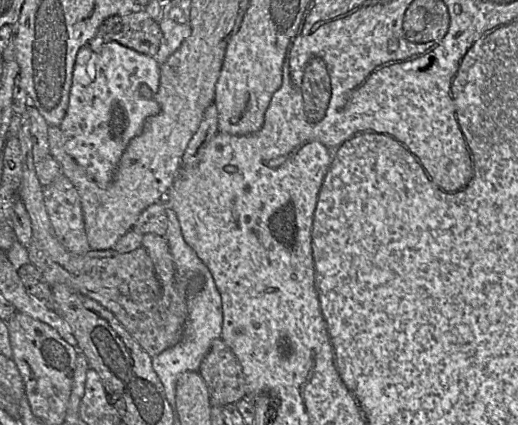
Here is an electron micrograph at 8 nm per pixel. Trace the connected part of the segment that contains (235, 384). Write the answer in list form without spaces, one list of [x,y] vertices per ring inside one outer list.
[[[220,339],[212,343],[198,373],[207,385],[212,408],[236,404],[250,398],[240,362]]]

